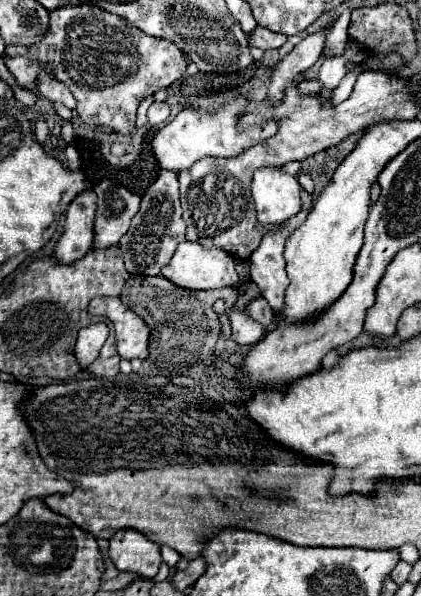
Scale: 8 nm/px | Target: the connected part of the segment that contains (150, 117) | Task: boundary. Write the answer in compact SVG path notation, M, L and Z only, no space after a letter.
M155 101L155 103L149 107L149 111L147 111L147 121L149 121L149 125L163 125L167 119L169 119L169 105L167 105L165 101L163 101L163 103Z

